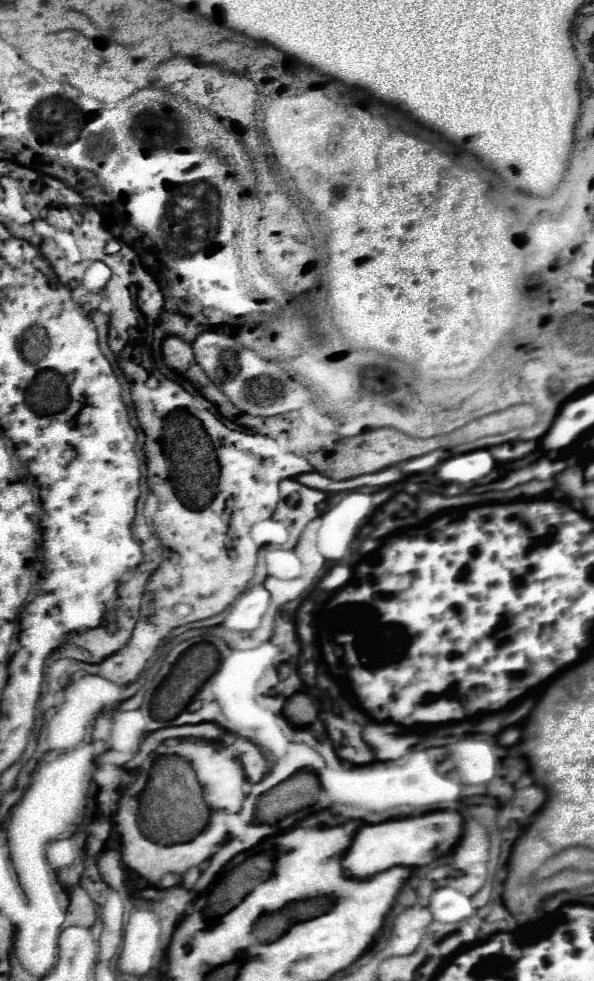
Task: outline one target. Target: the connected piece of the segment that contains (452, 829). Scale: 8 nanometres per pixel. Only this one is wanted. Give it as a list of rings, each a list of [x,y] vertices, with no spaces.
[[[439,810],[421,816],[409,816],[399,820],[387,820],[381,824],[363,824],[351,840],[349,850],[343,856],[343,872],[355,880],[367,880],[379,872],[395,866],[425,866],[445,854],[457,844],[461,836],[463,820],[457,812]]]

